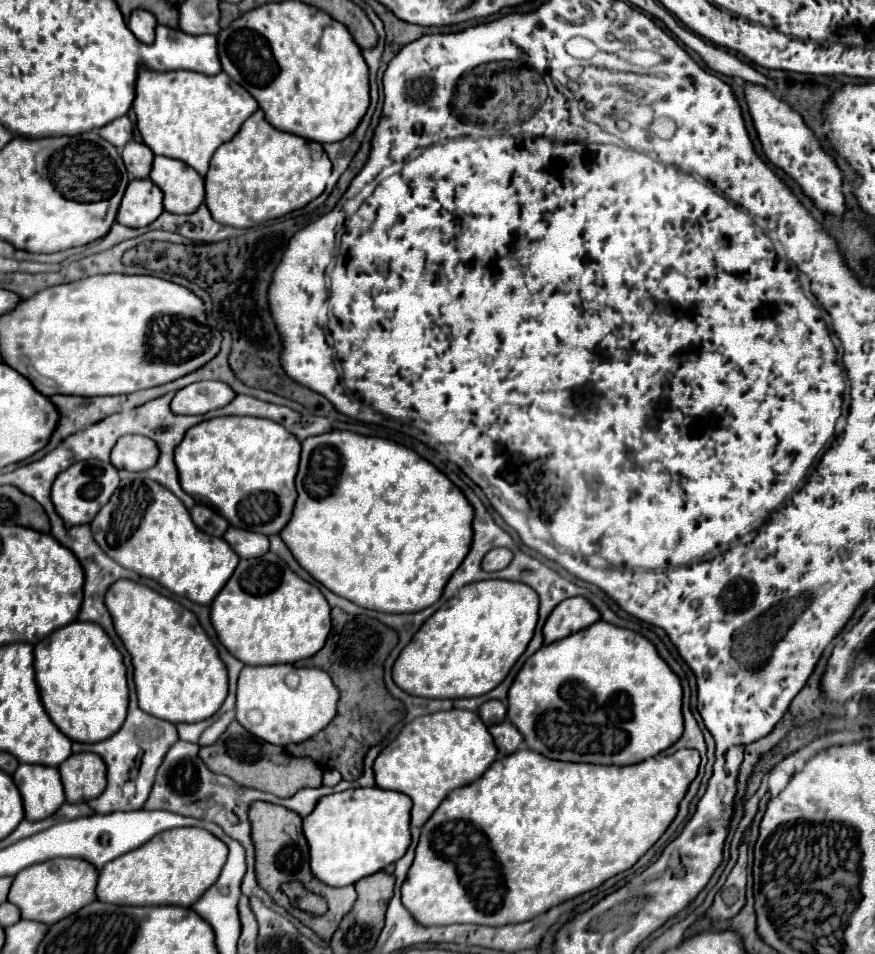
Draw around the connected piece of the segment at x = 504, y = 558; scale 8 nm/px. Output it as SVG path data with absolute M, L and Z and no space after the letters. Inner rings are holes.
M493 548L485 554L481 564L487 572L495 572L495 570L507 568L509 562L511 562L511 550L509 548Z

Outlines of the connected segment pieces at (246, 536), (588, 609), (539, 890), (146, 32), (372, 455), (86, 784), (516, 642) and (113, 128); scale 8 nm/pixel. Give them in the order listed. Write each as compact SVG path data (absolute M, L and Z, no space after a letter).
M229 526L223 538L227 540L227 544L235 550L239 558L255 558L255 556L263 556L269 552L269 538L263 534Z
M567 598L563 604L555 606L551 616L543 626L545 644L551 644L559 638L565 638L573 632L579 632L601 620L599 610L587 598Z
M521 748L519 752L515 752L511 756L499 758L479 780L475 780L475 784L453 790L445 798L441 808L421 828L421 840L415 850L415 860L407 872L407 880L401 886L403 906L411 912L411 916L415 916L421 924L427 924L427 926L447 926L447 924L455 924L455 922L503 926L503 924L515 924L515 922L525 922L529 918L535 918L541 912L547 912L549 908L553 908L565 900L571 900L583 892L589 892L589 890L601 886L605 880L613 878L615 874L631 868L669 828L669 824L677 816L679 802L683 800L683 796L689 790L689 784L697 776L697 770L699 770L699 752L695 752L695 750L679 750L671 756L655 756L655 758L643 760L639 764L631 764L631 766L599 766L599 764L559 762L559 760L549 760L529 748Z
M135 10L129 16L127 22L129 30L135 34L135 38L143 44L151 44L155 40L155 28L157 28L157 20L155 16L151 16L151 12L147 10Z
M331 430L301 442L297 504L281 538L295 560L323 586L377 612L407 614L435 604L471 548L471 504L465 494L417 452L385 438Z
M91 752L71 754L59 766L59 774L65 788L65 798L73 804L97 798L107 784L107 766L101 756Z
M481 580L463 586L445 602L403 648L395 666L395 684L423 698L471 698L499 686L533 638L539 620L539 596L527 584Z
M127 116L123 118L117 118L113 122L109 122L107 126L103 126L99 130L99 136L103 136L107 142L115 144L115 148L119 148L119 152L127 146L127 142L131 142L133 138L133 126L129 122Z

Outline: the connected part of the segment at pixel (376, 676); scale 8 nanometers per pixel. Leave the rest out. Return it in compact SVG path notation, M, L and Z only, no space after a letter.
M333 608L331 616L333 628L327 638L327 644L317 652L317 656L297 662L297 666L317 666L327 670L333 684L339 688L337 714L331 720L331 724L323 728L319 734L305 742L289 744L285 746L285 750L291 756L307 756L315 760L315 764L321 768L337 768L343 780L351 782L363 774L363 758L367 750L379 744L389 734L389 730L405 716L403 702L387 692L383 680L383 662L387 660L389 652L397 646L399 636L393 628L365 614L351 616L339 608Z

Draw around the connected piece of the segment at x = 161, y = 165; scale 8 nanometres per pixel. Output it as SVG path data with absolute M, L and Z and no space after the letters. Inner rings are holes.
M155 156L149 178L163 190L163 206L167 212L191 214L205 198L203 176L181 160Z

